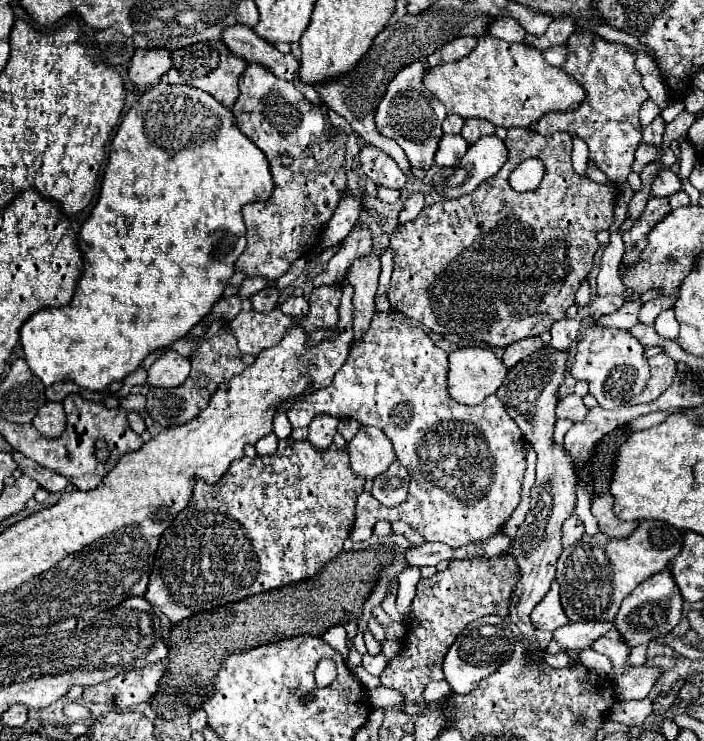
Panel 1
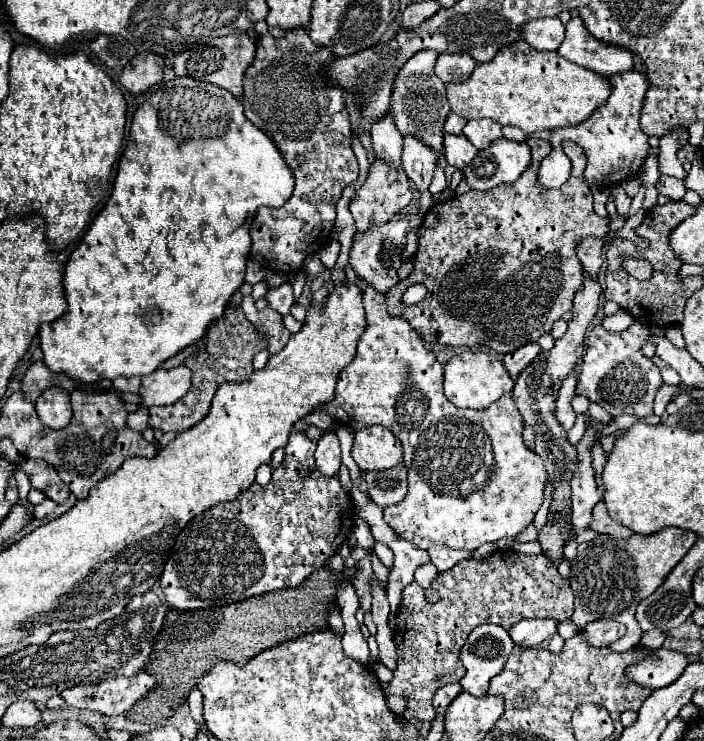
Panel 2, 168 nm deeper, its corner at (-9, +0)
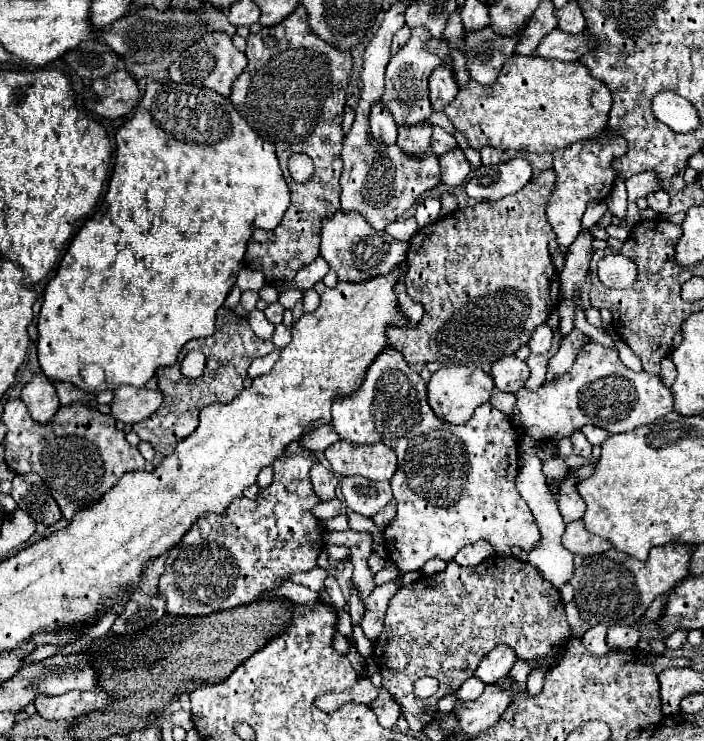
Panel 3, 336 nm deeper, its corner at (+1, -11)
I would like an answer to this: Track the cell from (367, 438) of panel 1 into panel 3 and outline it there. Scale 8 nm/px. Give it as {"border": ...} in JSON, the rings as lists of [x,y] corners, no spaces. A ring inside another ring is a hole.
{"border":[[[338,441],[324,451],[334,473],[342,477],[362,475],[366,479],[382,481],[390,479],[396,471],[396,453],[382,445],[354,445],[348,441]]]}

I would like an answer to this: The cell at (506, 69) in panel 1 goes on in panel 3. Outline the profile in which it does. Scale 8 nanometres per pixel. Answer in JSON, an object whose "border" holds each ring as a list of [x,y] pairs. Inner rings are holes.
{"border":[[[516,53],[504,63],[492,87],[468,81],[456,99],[444,107],[444,113],[456,131],[464,131],[468,145],[474,149],[490,145],[544,153],[556,147],[568,147],[580,139],[596,139],[608,123],[610,107],[612,95],[608,87],[592,79],[582,63],[546,61]]]}

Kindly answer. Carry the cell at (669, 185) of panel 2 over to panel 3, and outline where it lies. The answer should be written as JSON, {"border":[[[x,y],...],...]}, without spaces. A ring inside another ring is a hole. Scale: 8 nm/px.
{"border":[[[660,189],[660,191],[650,193],[646,197],[646,201],[648,201],[648,207],[652,207],[656,213],[664,213],[668,209],[668,205],[670,205],[670,193]]]}

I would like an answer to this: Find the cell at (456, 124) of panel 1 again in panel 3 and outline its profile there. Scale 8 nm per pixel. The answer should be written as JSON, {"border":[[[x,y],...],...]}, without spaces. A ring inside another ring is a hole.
{"border":[[[432,125],[432,151],[436,153],[436,155],[442,155],[442,153],[448,153],[448,151],[452,151],[454,147],[456,147],[456,139],[454,139],[454,135],[450,135],[450,133],[446,133],[442,127],[438,127],[438,125]]]}

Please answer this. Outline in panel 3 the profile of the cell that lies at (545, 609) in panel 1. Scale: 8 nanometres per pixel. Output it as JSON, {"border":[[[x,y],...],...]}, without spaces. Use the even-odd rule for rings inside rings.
{"border":[[[496,647],[492,649],[482,663],[476,669],[476,677],[480,677],[485,684],[493,684],[504,675],[508,675],[508,671],[514,667],[516,663],[516,653],[512,651],[512,647]]]}

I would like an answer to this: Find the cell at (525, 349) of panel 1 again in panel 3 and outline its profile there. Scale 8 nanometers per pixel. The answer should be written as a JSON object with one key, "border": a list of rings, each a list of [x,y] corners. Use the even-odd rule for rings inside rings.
{"border":[[[508,355],[492,365],[490,375],[492,375],[498,391],[516,393],[518,389],[524,387],[526,379],[530,375],[530,369],[528,369],[526,361],[518,359],[516,355]]]}

